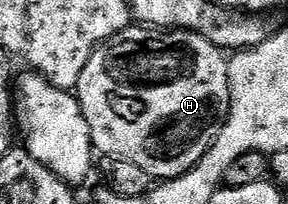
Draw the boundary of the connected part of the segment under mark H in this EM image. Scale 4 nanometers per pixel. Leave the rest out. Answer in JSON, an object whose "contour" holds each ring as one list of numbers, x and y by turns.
{"contour":[[131,27,118,34,117,37,110,38,108,43,97,46,80,75,76,90,82,114,88,123,90,142,93,143,95,150,107,157,119,157,120,159,128,159,128,163,136,163,136,167,148,171,151,179,184,176,189,169,194,168,197,161,212,147,213,141,218,138,220,131,226,126,232,96,232,86,228,83,228,58,226,57,227,54,223,50,217,49,211,41,195,33,190,33,186,29,159,31,149,27]]}

